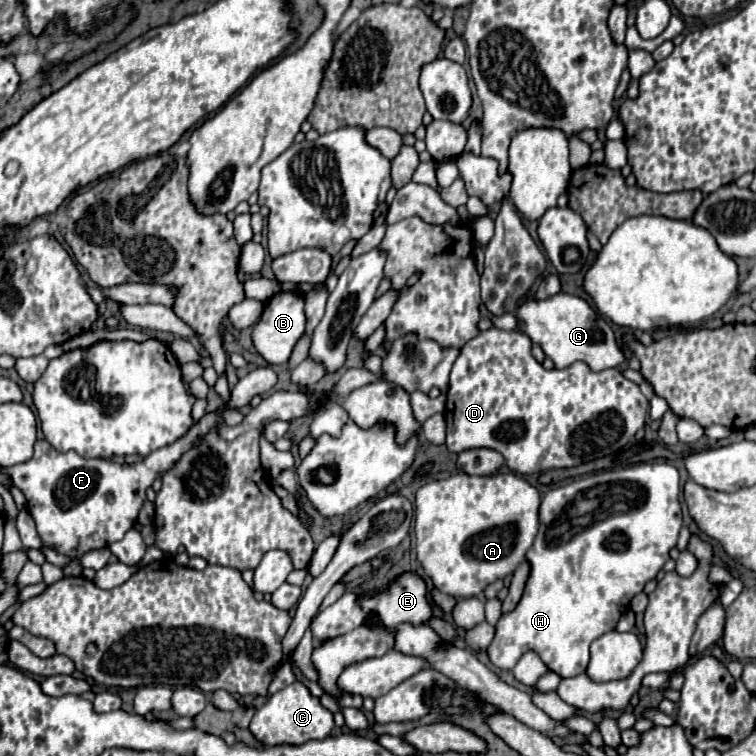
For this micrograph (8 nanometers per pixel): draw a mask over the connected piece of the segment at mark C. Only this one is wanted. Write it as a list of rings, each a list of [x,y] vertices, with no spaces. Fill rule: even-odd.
[[[294,681],[292,685],[274,693],[268,699],[268,703],[262,705],[254,713],[254,717],[250,721],[252,735],[266,747],[274,747],[274,743],[302,745],[310,739],[326,739],[326,737],[330,737],[332,729],[334,729],[334,715],[328,709],[324,709],[320,705],[320,701],[316,697],[312,697],[310,691],[300,681]]]

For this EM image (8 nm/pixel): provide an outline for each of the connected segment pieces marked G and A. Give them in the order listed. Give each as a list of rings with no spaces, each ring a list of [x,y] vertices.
[[[558,293],[544,301],[534,301],[528,297],[516,305],[516,317],[518,329],[526,333],[532,343],[538,343],[544,349],[544,353],[554,361],[556,369],[566,369],[572,363],[582,361],[592,371],[604,371],[618,367],[626,359],[624,347],[616,339],[612,327],[580,297],[566,293]]]
[[[458,473],[458,475],[452,475],[448,479],[442,479],[442,481],[430,481],[430,483],[422,485],[416,493],[416,547],[418,547],[418,559],[424,567],[424,571],[432,577],[436,589],[446,593],[446,595],[452,595],[456,599],[458,597],[478,597],[490,583],[510,575],[518,567],[518,563],[524,561],[526,551],[532,547],[532,543],[536,539],[536,533],[538,533],[538,507],[540,507],[540,493],[532,485],[528,485],[524,479],[516,477],[514,473],[496,473],[496,475],[488,475],[488,477]]]

